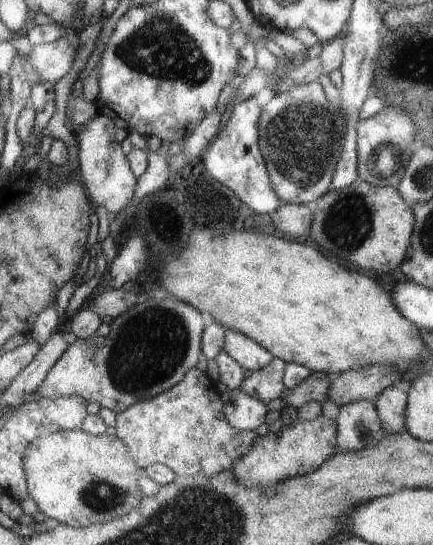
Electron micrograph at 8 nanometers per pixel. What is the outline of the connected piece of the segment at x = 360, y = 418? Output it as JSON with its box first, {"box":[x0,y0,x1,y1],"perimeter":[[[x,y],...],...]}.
{"box":[336,400,384,451],"perimeter":[[[353,400],[339,408],[336,418],[337,451],[373,447],[384,435],[373,400]]]}

